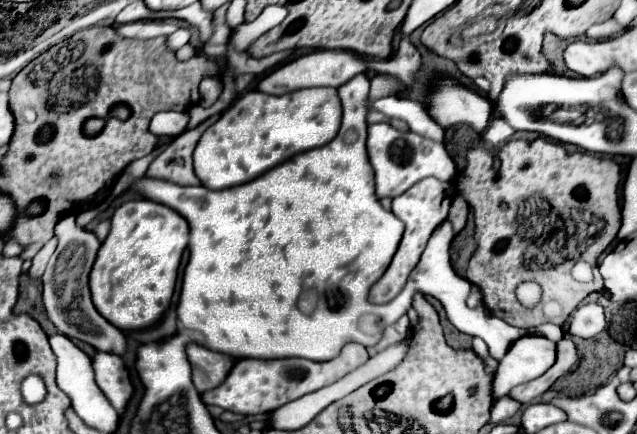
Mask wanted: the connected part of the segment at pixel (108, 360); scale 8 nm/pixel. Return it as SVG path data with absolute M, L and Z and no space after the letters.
M96 352L92 366L96 372L96 384L100 386L108 402L116 408L116 412L122 416L134 394L134 388L132 388L132 382L128 378L128 370L122 358L116 358L114 354Z

